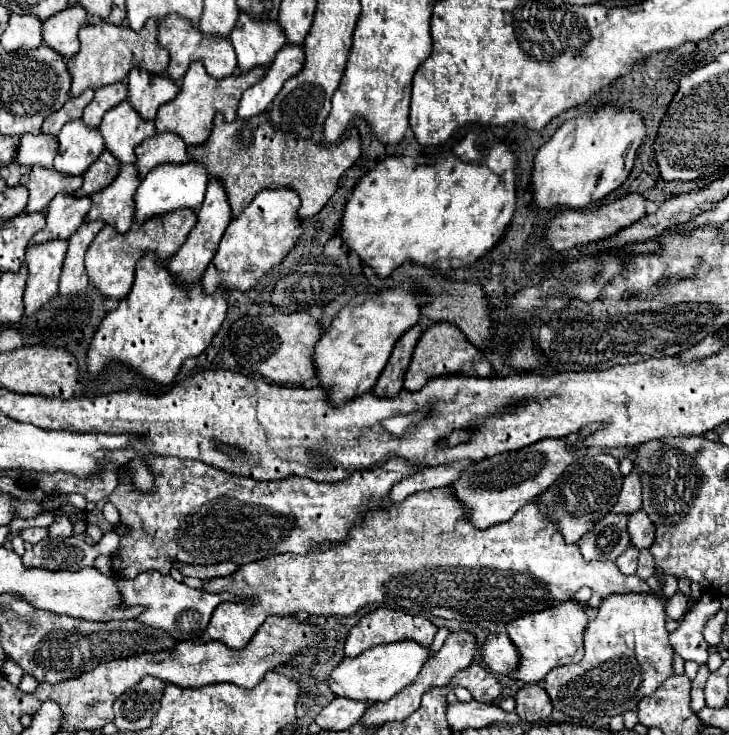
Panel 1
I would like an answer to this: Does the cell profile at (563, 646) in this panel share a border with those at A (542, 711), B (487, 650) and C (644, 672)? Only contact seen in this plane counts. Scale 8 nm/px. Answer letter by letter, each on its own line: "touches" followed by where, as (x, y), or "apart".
A: touches (529, 683)
B: touches (516, 652)
C: touches (570, 663)

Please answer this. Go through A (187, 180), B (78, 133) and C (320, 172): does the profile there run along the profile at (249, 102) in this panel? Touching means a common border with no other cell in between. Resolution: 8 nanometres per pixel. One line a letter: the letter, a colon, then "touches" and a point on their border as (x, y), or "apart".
A: apart
B: apart
C: touches (243, 118)

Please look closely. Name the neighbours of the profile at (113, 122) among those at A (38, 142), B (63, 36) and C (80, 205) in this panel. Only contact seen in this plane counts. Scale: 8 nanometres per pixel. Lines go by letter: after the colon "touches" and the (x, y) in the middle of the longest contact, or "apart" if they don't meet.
A: apart
B: apart
C: apart

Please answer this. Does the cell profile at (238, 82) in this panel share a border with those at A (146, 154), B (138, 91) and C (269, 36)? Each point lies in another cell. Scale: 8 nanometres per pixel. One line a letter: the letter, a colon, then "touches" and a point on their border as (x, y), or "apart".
A: touches (174, 133)
B: touches (167, 102)
C: touches (251, 69)

